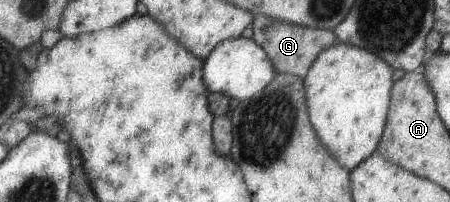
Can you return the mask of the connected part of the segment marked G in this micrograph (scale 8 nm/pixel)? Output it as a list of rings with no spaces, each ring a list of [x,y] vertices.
[[[265,16],[253,18],[253,39],[267,55],[276,73],[292,74],[300,79],[307,74],[314,58],[328,46],[334,45],[337,38],[332,30],[312,29],[309,27],[293,26],[285,22],[277,22]]]

